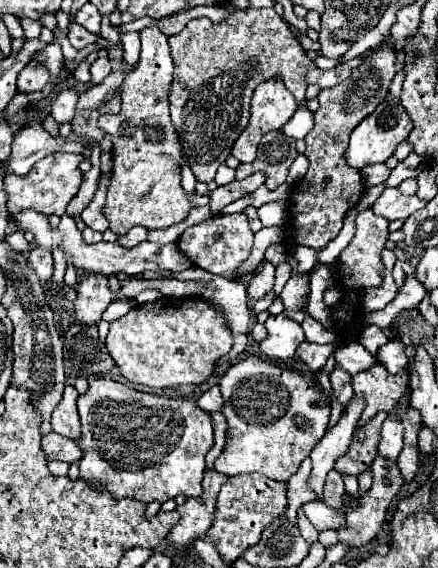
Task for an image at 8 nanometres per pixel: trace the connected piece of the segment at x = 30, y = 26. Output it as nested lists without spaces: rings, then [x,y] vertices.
[[[18,19],[22,29],[24,29],[24,37],[40,37],[42,31],[42,23],[40,21],[32,21],[32,19]]]

